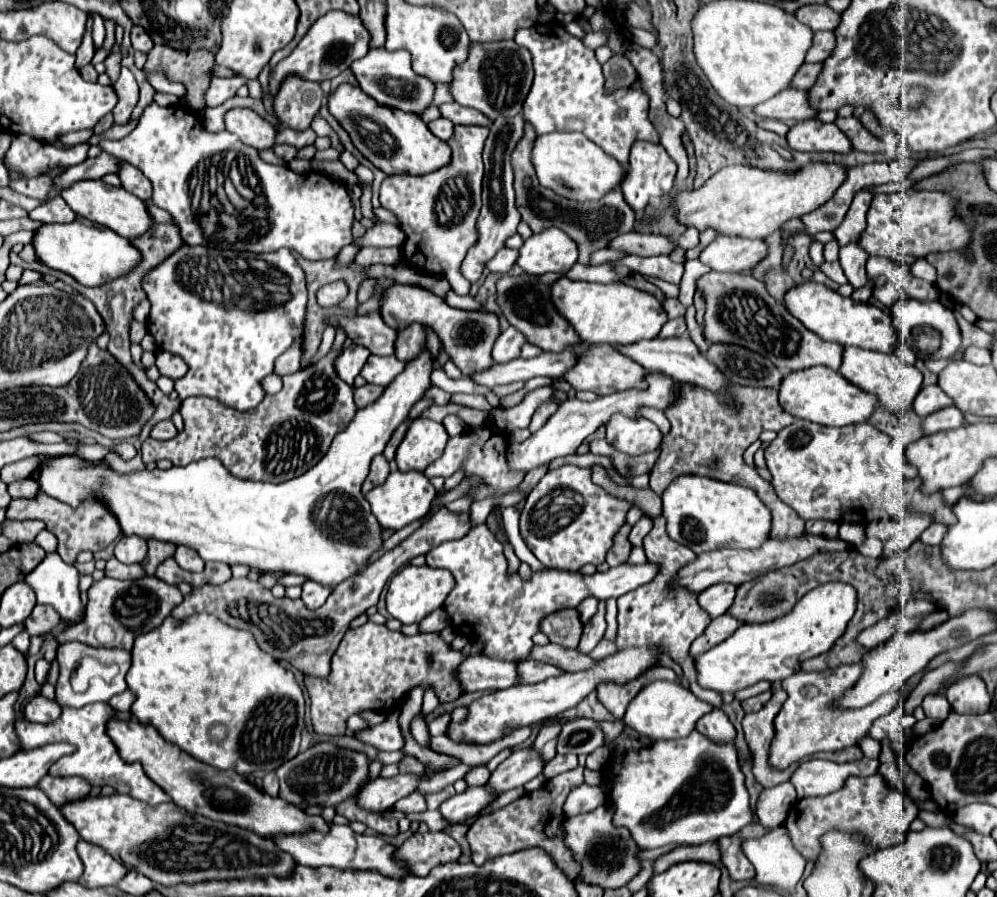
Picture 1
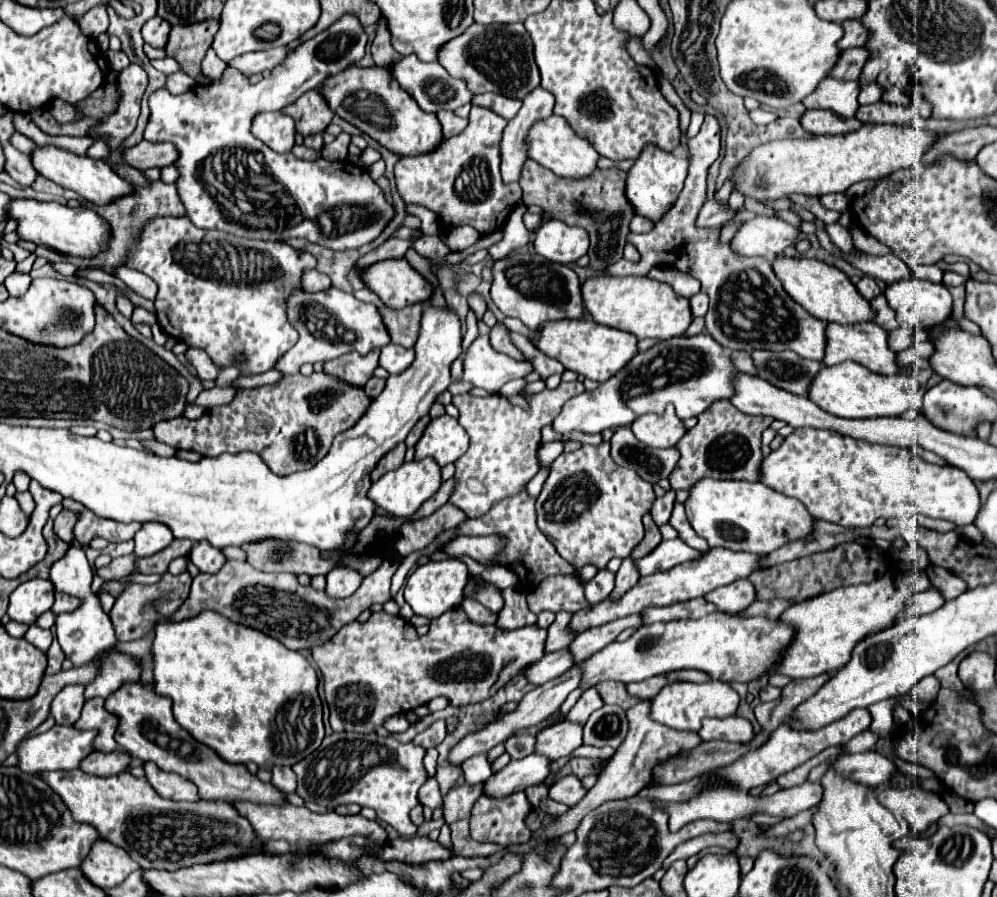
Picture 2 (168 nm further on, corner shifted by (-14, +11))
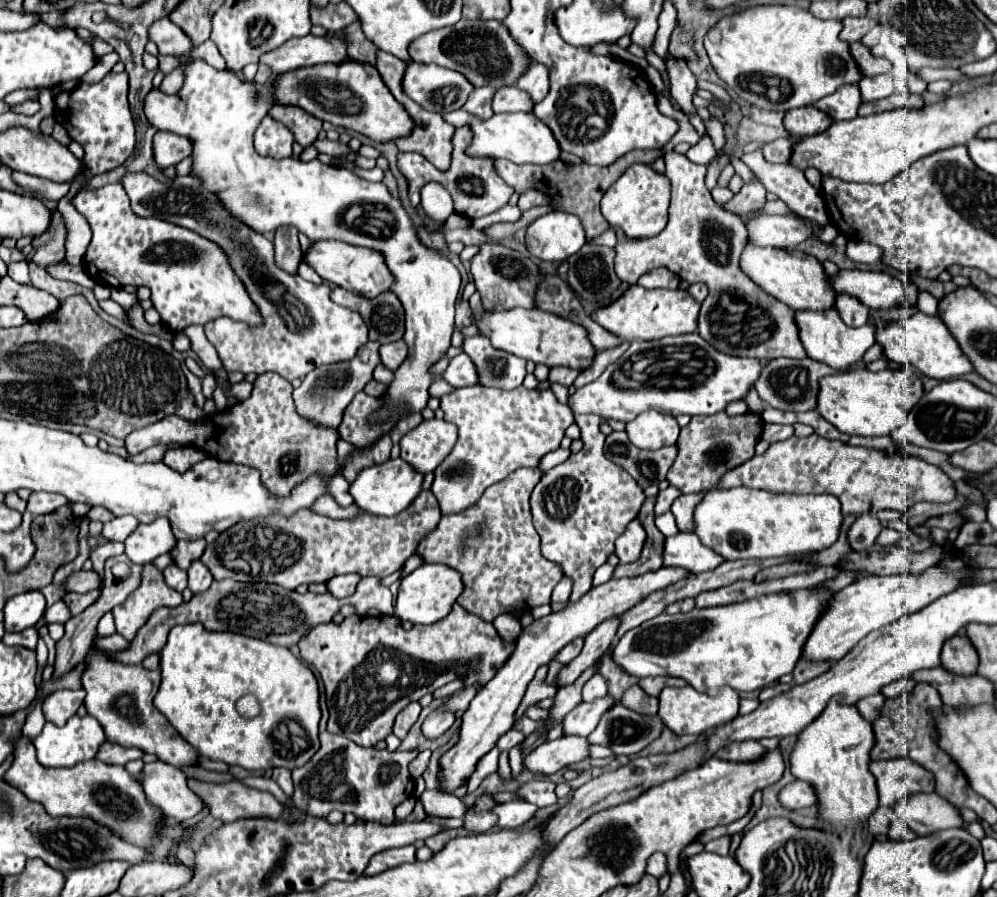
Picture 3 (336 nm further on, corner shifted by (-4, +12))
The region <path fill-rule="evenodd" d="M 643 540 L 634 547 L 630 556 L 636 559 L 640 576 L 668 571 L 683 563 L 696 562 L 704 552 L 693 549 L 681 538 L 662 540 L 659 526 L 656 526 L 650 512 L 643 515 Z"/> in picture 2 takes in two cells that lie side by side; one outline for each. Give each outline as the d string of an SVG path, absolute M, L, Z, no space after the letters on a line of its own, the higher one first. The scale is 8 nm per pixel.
M650 512L643 515L642 523L644 526L643 540L641 540L638 546L634 547L633 552L630 553L630 556L633 556L635 559L642 559L642 557L646 557L646 555L652 553L662 540L659 526L656 526Z
M675 538L661 540L661 543L652 553L642 557L642 559L636 559L635 564L640 576L646 576L671 570L671 568L683 563L696 562L702 558L702 555L704 555L704 552L693 549L681 538Z

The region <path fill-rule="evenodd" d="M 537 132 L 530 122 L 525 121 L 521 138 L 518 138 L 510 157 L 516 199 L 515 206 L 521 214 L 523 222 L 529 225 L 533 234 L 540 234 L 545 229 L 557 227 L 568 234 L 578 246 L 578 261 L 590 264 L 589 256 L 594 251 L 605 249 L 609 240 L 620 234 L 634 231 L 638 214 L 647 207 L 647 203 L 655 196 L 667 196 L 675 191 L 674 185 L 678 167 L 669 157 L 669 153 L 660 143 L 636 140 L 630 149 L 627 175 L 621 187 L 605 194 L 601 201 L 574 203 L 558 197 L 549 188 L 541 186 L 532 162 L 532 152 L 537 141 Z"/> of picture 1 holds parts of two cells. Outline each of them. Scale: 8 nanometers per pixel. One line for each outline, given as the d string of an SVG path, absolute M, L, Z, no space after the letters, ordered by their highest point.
M525 121L522 136L518 138L510 157L514 175L513 188L516 194L515 206L521 214L521 219L529 225L533 234L540 234L540 232L550 227L559 228L577 244L579 250L578 261L582 264L590 264L589 256L592 252L607 248L609 240L612 238L634 231L638 214L625 201L620 187L605 194L601 201L578 204L573 201L566 201L565 198L558 197L558 194L555 194L549 188L541 186L537 178L535 165L532 162L532 152L537 136L534 126Z
M636 140L631 146L627 175L620 187L625 201L628 202L635 213L639 214L647 207L651 198L667 196L670 192L675 191L677 172L677 164L669 157L664 146L660 143L646 142L646 140Z

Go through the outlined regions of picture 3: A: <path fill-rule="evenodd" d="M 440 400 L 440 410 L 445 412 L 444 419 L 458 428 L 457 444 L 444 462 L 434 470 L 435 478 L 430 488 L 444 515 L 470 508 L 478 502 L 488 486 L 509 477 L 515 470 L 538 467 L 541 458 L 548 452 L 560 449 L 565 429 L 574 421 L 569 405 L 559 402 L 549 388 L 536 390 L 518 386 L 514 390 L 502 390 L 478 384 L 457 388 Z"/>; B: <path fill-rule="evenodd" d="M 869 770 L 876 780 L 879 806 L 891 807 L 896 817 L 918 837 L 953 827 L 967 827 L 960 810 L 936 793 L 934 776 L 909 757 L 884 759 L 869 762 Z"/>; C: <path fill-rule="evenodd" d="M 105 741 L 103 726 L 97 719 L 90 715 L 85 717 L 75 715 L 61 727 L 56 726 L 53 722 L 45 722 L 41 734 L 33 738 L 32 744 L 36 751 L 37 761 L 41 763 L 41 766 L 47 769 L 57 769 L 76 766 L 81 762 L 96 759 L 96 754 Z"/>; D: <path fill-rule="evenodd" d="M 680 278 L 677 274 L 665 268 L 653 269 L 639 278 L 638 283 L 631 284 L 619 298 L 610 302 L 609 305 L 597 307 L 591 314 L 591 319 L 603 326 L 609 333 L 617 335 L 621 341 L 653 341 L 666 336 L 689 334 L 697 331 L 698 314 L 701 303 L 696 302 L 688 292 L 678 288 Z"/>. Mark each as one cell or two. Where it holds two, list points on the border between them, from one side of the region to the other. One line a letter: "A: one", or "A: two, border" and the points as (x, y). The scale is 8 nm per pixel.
A: one
B: two, border (935, 793), (915, 792), (902, 797), (889, 806)
C: one
D: two, border (637, 284), (646, 288), (677, 287)

